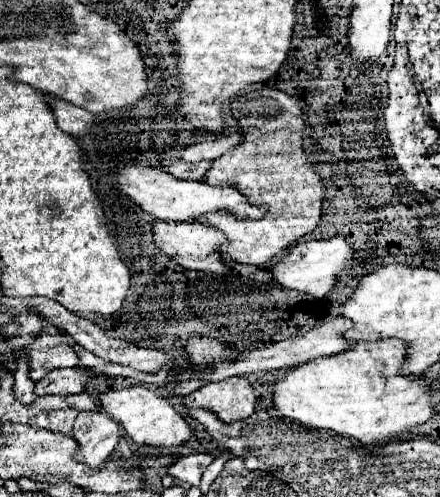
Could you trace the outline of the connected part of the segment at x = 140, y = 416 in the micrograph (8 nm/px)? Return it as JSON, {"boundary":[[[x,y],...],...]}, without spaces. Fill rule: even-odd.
{"boundary":[[[137,385],[121,391],[107,391],[101,395],[101,403],[105,411],[115,419],[121,421],[127,435],[137,445],[159,445],[159,447],[171,447],[181,445],[193,437],[193,429],[189,423],[173,409],[171,401],[167,397],[155,395],[151,389]]]}

